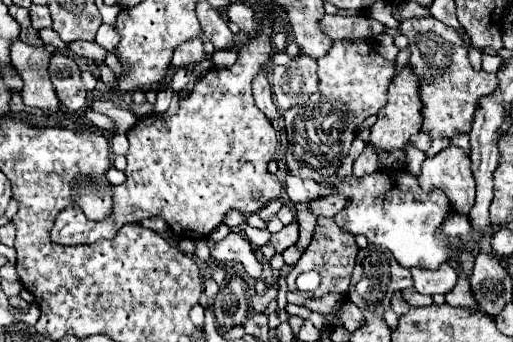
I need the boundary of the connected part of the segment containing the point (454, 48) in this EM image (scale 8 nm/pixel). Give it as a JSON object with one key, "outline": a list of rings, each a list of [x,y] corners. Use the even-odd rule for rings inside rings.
{"outline":[[[405,19],[401,21],[401,33],[409,39],[409,67],[419,79],[419,99],[423,103],[421,117],[423,129],[431,139],[469,133],[473,125],[473,115],[479,107],[479,99],[493,95],[497,89],[497,75],[487,71],[473,71],[469,63],[469,47],[463,37],[441,21],[429,19]]]}

